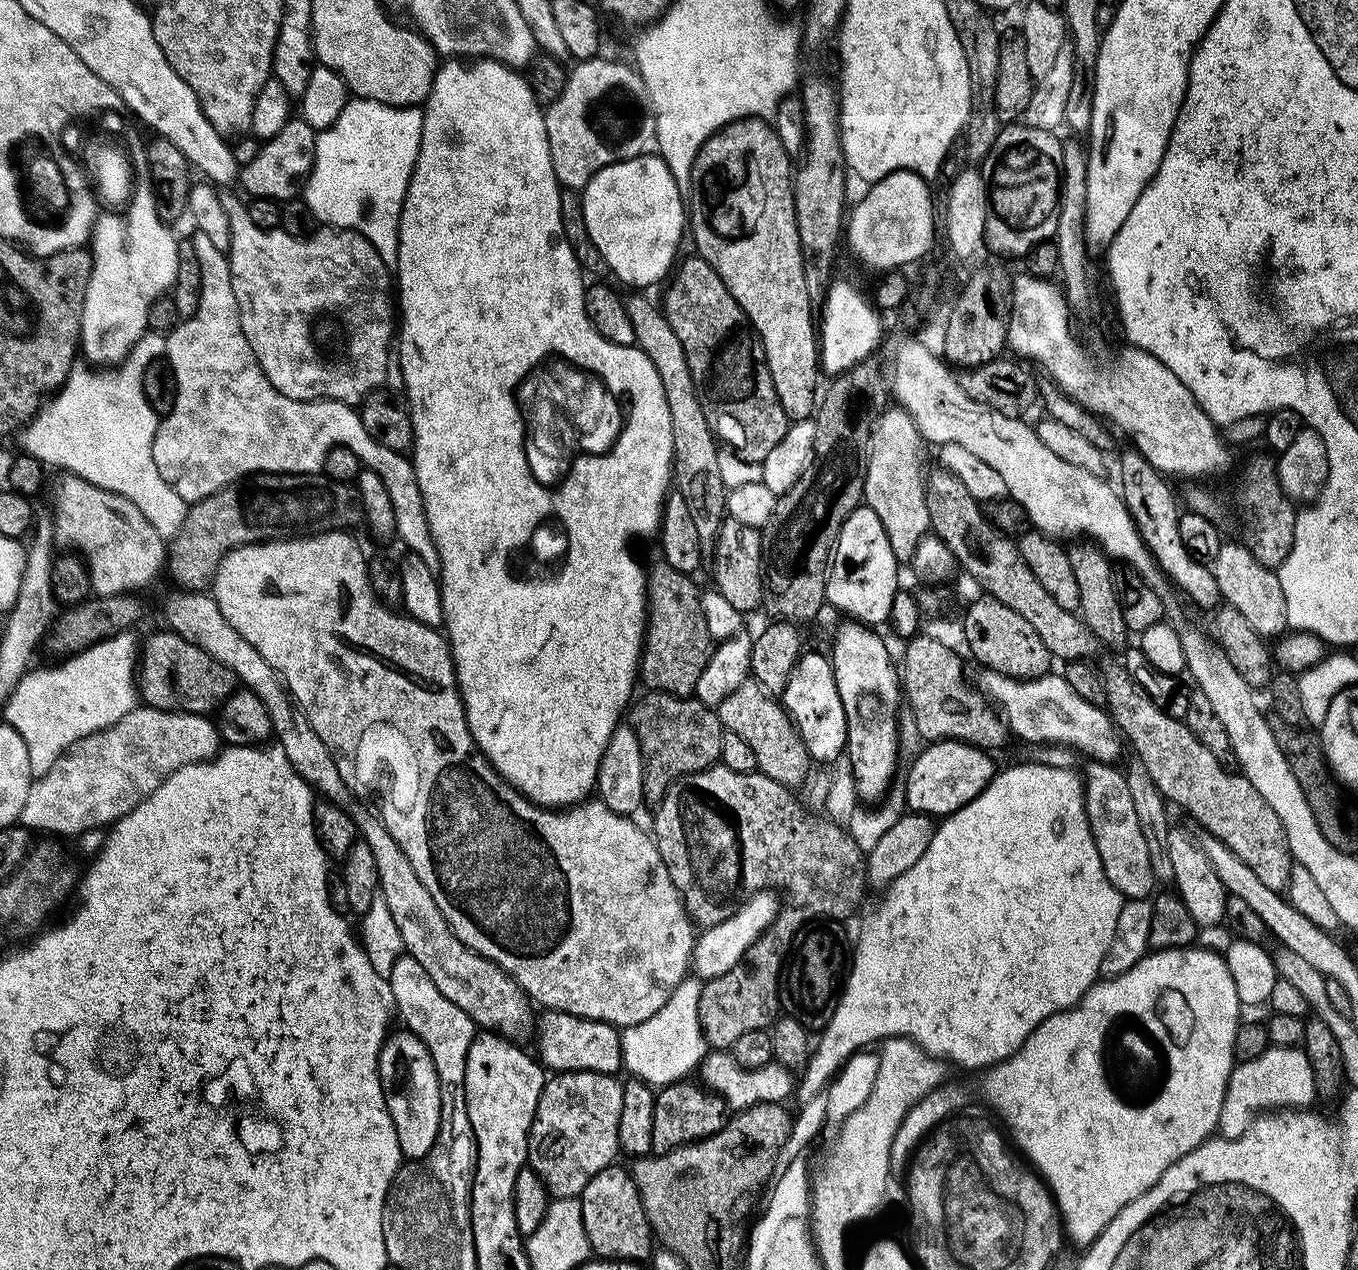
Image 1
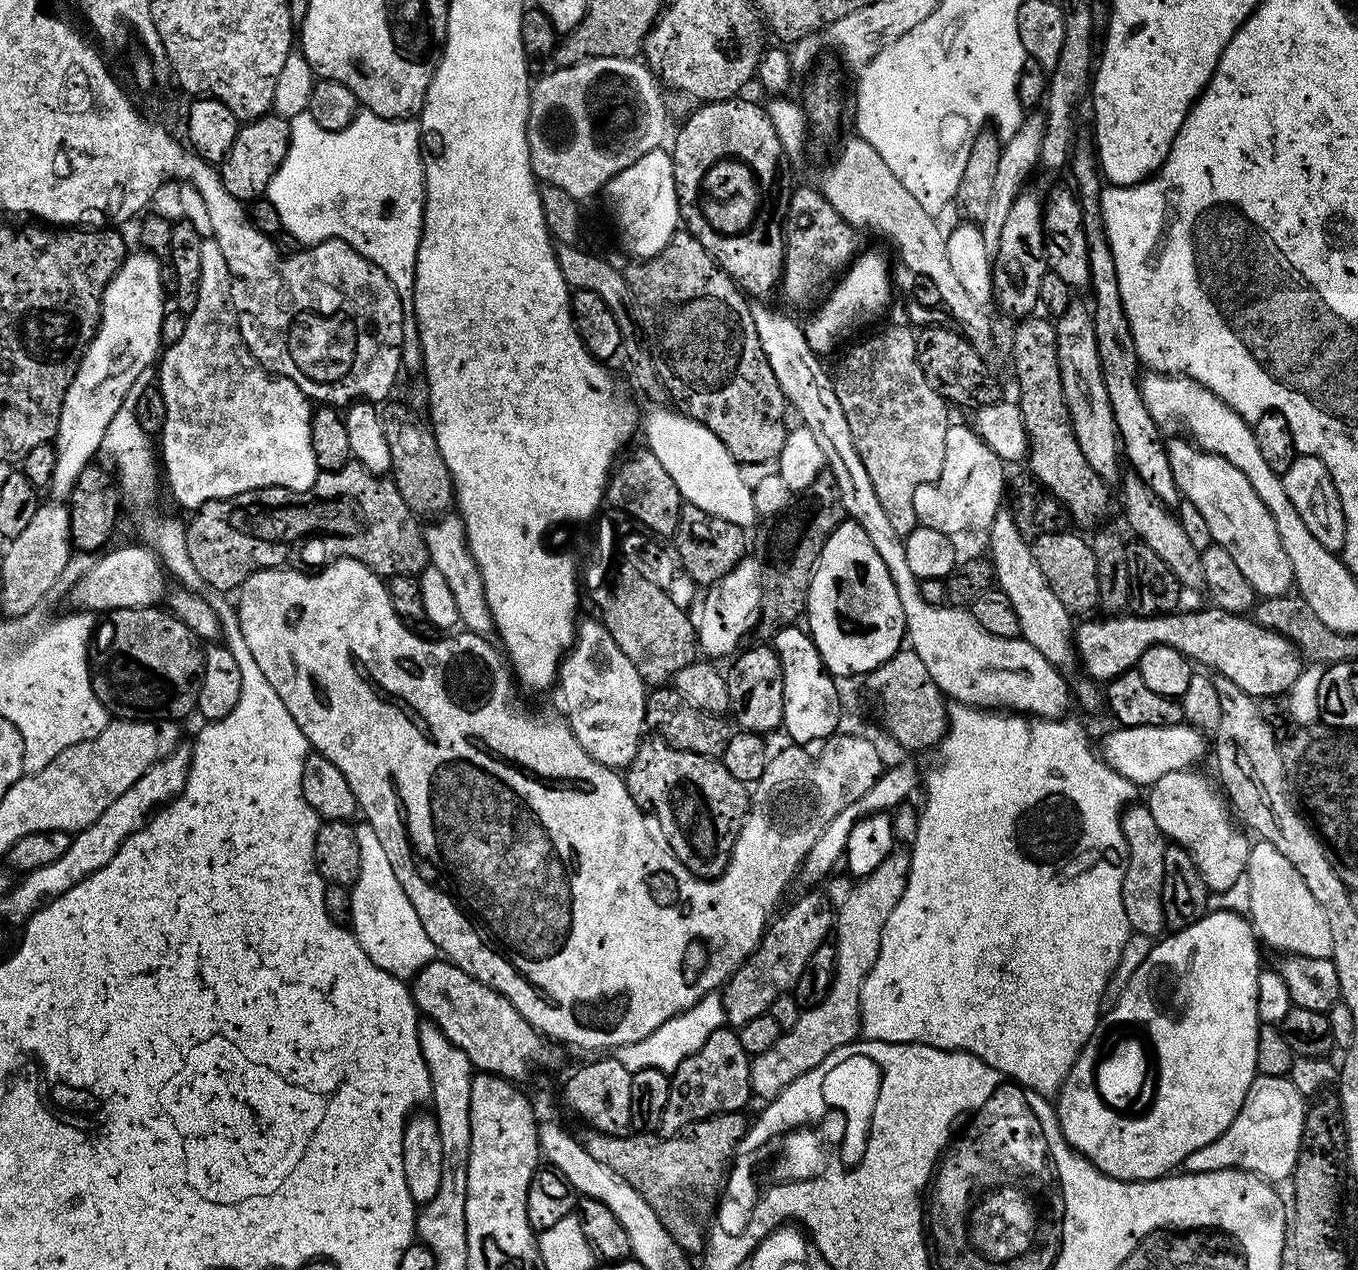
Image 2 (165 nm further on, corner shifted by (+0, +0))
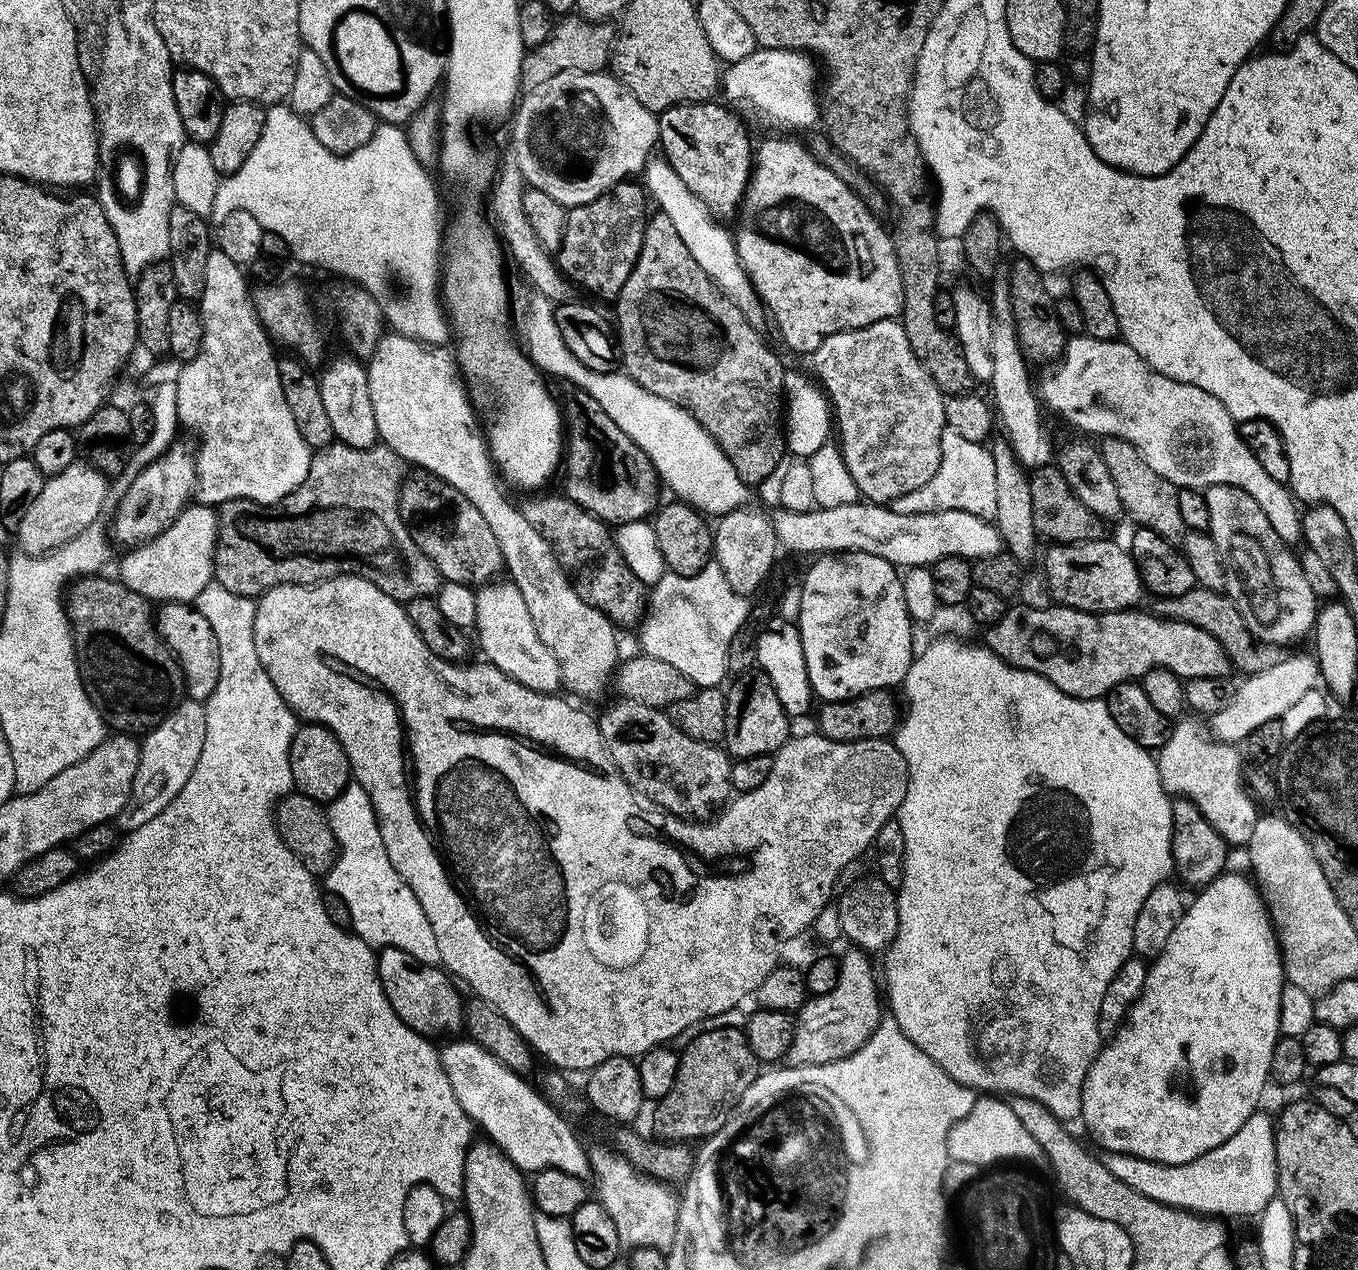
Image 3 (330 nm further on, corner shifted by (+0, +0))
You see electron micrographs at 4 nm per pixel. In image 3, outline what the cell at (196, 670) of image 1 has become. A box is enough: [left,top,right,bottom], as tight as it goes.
[66,574,185,734]

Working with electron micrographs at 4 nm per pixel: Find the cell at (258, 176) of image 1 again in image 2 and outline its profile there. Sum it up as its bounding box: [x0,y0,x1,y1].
[218,114,291,202]

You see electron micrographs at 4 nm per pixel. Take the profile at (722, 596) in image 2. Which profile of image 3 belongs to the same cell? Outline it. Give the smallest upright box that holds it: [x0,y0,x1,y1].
[714,507,778,594]

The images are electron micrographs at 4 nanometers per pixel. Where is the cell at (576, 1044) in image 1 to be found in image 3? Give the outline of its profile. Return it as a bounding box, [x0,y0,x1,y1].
[376,948,464,1038]

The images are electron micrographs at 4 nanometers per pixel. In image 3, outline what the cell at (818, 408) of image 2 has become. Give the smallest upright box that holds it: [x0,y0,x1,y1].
[642,159,766,330]

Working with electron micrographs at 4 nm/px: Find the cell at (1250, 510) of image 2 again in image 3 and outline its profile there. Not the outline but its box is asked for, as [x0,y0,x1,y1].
[1203,484,1318,646]

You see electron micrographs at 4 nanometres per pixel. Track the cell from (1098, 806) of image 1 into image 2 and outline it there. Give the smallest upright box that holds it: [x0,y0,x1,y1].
[1122,803,1168,938]

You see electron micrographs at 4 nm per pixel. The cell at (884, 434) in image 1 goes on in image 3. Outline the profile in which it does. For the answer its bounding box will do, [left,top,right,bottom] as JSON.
[811,319,946,505]

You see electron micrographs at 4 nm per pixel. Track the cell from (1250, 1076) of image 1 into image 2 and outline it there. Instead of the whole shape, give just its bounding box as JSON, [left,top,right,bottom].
[1183,1074,1307,1182]

